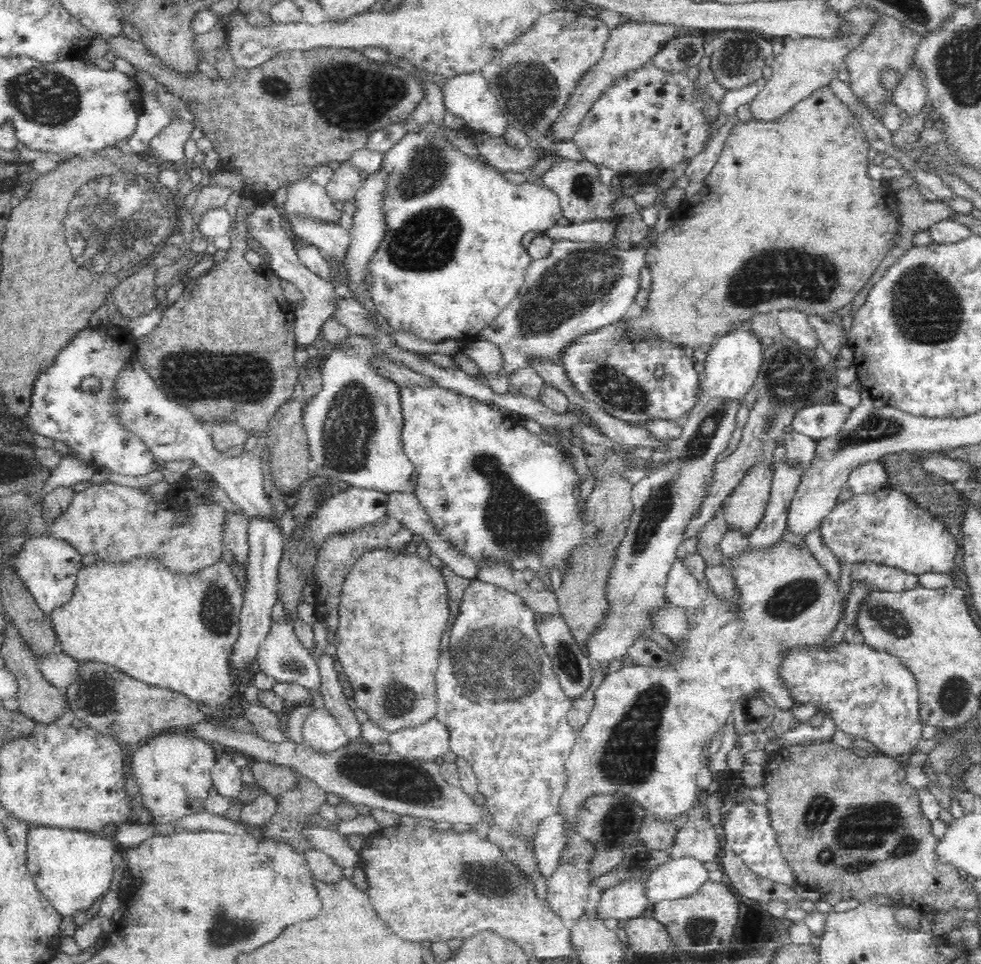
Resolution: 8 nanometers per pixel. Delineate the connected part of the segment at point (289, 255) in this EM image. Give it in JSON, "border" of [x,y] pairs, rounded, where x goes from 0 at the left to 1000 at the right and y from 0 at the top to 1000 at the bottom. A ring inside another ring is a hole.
{"border":[[[271,212],[263,214],[257,225],[253,226],[253,241],[265,251],[268,257],[276,267],[274,272],[276,280],[286,289],[294,290],[306,300],[310,305],[309,315],[301,317],[301,354],[304,359],[313,359],[319,357],[322,349],[326,346],[331,332],[338,331],[338,328],[345,324],[345,300],[340,298],[341,290],[331,290],[317,282],[310,274],[307,274],[303,265],[303,252],[296,247],[285,234],[287,226],[286,218],[283,214]]]}

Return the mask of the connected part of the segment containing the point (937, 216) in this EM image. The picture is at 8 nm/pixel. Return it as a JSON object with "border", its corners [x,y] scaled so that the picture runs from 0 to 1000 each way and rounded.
{"border":[[[932,188],[930,193],[926,193],[924,197],[914,197],[913,206],[914,216],[917,221],[916,248],[913,253],[911,253],[911,256],[903,262],[901,270],[899,270],[899,274],[897,274],[896,278],[893,282],[891,282],[891,286],[889,286],[888,290],[885,290],[885,294],[880,297],[877,303],[875,303],[869,311],[869,317],[865,322],[865,326],[867,327],[871,327],[871,325],[882,314],[889,296],[896,293],[905,281],[905,278],[909,276],[909,274],[911,274],[911,272],[913,272],[913,270],[915,270],[924,260],[932,256],[931,247],[936,241],[944,238],[947,239],[951,232],[967,227],[968,224],[973,223],[973,220],[970,219],[970,217],[968,217],[968,215],[966,215],[963,211],[958,209],[948,210],[940,203],[940,201],[938,201],[938,197],[936,197],[936,190],[934,188]]]}

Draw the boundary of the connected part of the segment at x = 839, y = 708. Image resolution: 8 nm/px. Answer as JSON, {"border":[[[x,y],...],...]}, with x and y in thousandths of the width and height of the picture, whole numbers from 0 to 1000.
{"border":[[[861,665],[852,670],[840,668],[830,673],[809,673],[797,691],[796,701],[807,716],[810,727],[828,727],[834,731],[834,737],[845,737],[854,757],[865,761],[871,768],[885,768],[894,776],[894,781],[913,786],[936,779],[942,751],[937,746],[934,704],[913,680],[890,674],[882,667]]]}

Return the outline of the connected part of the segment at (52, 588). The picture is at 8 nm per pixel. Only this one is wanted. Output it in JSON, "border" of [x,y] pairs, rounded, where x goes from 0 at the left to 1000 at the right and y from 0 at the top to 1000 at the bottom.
{"border":[[[51,555],[31,557],[23,564],[18,581],[15,583],[16,592],[37,623],[44,637],[53,637],[59,629],[65,629],[73,618],[77,599],[83,589],[84,576],[72,562]]]}

